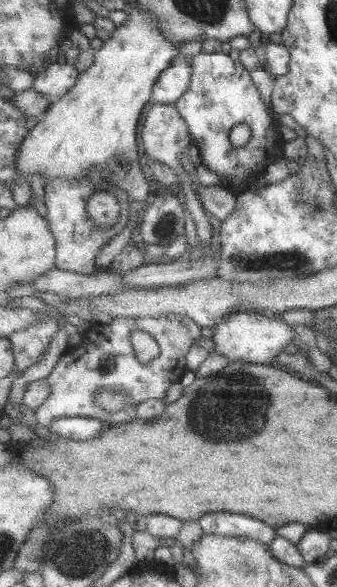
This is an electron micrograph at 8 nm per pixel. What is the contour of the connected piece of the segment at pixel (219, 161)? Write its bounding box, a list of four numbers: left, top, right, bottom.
[174,51,289,195]

